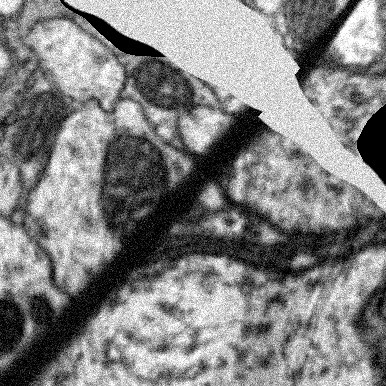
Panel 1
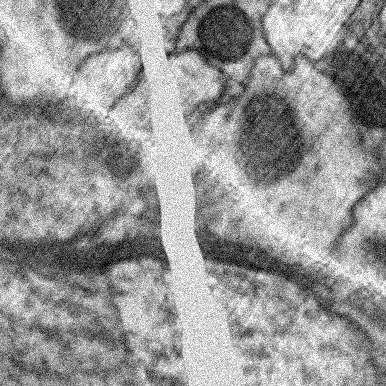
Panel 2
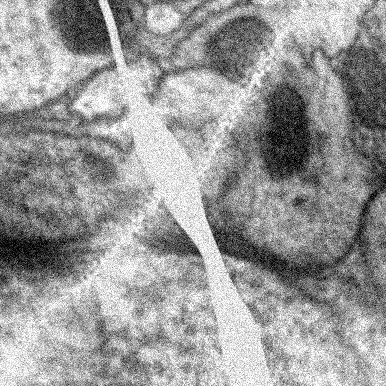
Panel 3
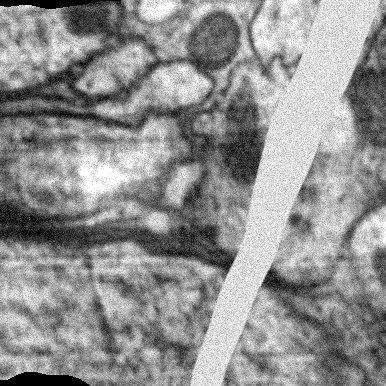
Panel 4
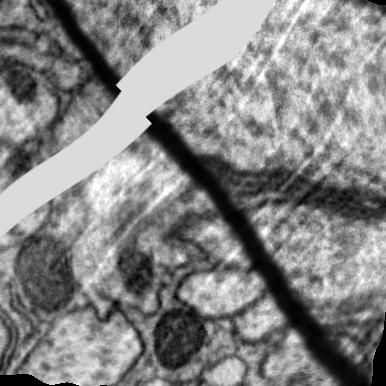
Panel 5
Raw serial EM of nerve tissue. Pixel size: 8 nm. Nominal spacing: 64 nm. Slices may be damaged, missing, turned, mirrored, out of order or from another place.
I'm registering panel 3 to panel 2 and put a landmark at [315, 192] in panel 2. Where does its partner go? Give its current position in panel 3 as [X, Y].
[326, 190]

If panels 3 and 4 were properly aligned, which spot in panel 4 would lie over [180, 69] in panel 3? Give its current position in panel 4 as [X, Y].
[170, 59]

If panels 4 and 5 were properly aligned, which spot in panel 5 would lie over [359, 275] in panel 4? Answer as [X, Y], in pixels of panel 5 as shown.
[53, 75]

